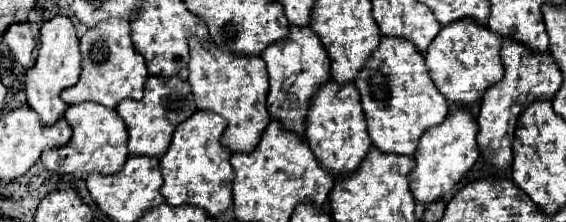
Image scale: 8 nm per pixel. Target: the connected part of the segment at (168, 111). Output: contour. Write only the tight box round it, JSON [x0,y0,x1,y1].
[116,77,196,157]

